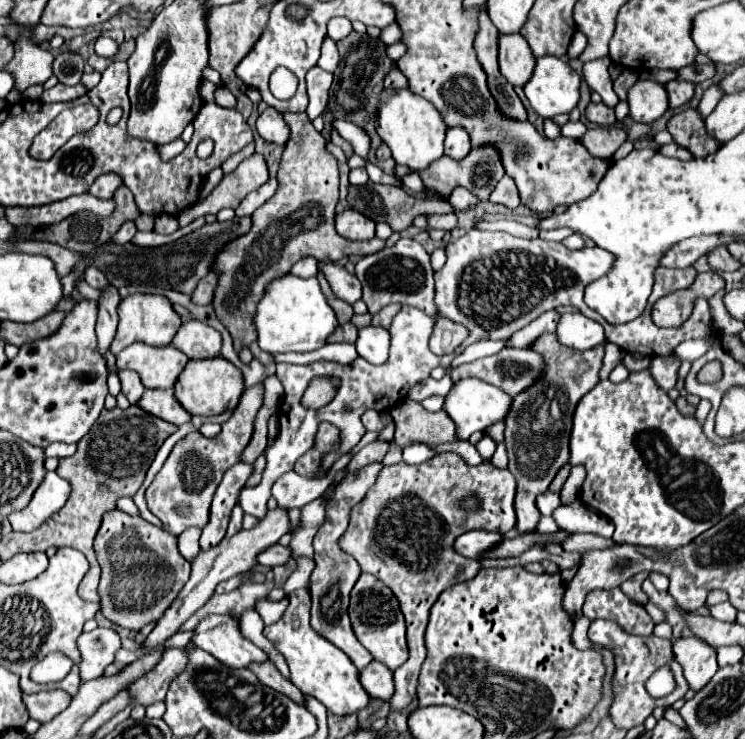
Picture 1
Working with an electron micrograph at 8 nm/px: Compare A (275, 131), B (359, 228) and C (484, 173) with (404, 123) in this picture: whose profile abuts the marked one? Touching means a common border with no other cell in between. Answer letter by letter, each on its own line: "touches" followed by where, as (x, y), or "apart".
A: apart
B: apart
C: touches (431, 163)

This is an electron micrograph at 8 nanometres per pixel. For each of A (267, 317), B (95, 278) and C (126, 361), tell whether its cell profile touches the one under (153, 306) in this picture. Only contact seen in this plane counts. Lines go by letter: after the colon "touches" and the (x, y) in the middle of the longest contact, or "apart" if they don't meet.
A: apart
B: apart
C: touches (144, 343)

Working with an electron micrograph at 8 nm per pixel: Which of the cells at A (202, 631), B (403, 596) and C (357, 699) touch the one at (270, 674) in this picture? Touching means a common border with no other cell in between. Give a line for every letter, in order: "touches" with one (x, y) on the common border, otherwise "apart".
A: touches (256, 663)
B: apart
C: touches (297, 687)

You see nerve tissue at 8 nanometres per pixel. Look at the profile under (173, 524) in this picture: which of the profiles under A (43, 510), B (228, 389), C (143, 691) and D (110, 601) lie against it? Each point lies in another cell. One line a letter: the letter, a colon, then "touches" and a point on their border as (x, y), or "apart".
A: apart
B: touches (239, 401)
C: apart
D: touches (169, 532)

